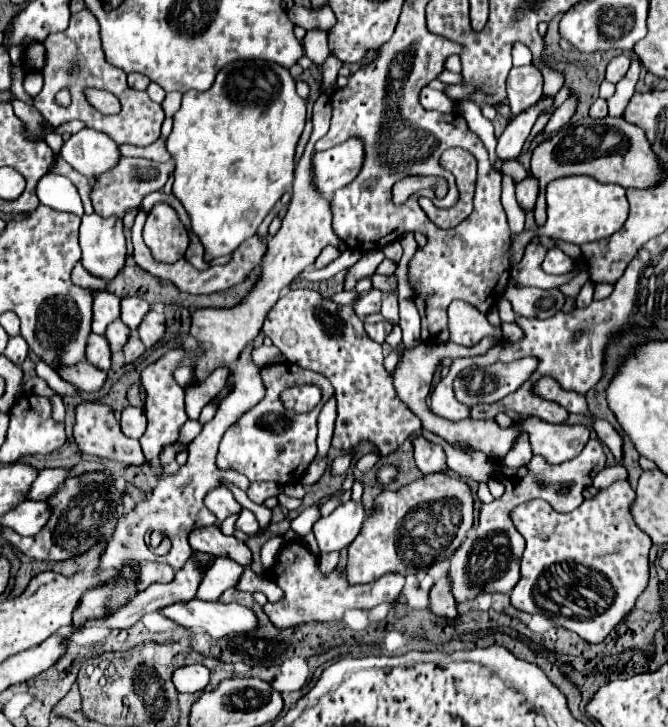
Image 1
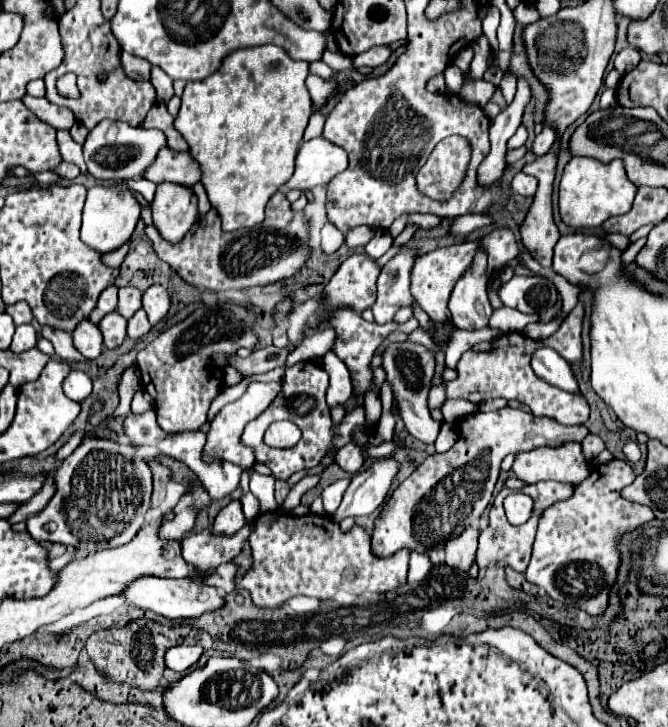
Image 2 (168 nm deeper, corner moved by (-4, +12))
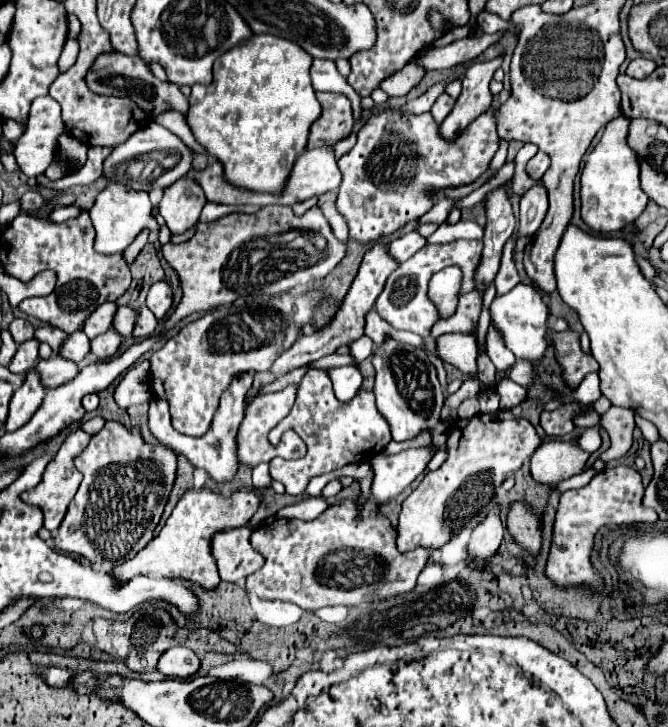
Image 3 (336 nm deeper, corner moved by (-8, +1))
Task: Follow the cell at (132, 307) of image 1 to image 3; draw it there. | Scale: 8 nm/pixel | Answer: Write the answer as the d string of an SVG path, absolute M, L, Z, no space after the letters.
M119 307L115 317L113 317L113 329L121 337L129 337L133 327L135 327L135 319L137 319L137 311L133 311L129 307Z

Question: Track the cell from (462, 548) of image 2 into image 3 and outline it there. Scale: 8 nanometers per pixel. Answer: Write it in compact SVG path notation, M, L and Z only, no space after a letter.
M497 507L493 513L489 513L473 531L469 541L469 555L471 561L477 561L477 567L483 567L491 555L501 545L505 533L505 523L501 519L501 509Z

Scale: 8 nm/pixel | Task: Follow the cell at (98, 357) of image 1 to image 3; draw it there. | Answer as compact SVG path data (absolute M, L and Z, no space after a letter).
M75 331L73 335L69 335L61 343L59 353L61 353L61 357L65 357L69 361L81 363L87 357L87 353L89 353L89 339L87 339L87 335L81 333L81 331Z

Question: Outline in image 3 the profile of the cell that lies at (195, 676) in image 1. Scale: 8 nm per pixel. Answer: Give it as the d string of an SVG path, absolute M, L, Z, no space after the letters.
M173 647L165 651L157 663L157 671L167 677L189 677L197 673L199 657L187 647Z

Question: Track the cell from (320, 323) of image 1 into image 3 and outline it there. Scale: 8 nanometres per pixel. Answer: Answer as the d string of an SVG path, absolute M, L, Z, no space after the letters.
M471 291L469 295L459 299L457 311L453 313L453 317L441 319L441 323L435 325L431 335L433 337L441 337L441 335L447 335L447 333L475 335L481 309L483 309L483 293L481 291Z

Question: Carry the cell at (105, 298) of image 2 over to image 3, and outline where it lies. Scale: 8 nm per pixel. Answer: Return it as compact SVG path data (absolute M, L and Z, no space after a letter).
M103 303L101 307L97 307L97 311L93 311L93 315L89 315L89 319L85 319L85 327L81 327L81 331L89 339L109 331L109 327L113 325L115 311L117 311L115 303Z

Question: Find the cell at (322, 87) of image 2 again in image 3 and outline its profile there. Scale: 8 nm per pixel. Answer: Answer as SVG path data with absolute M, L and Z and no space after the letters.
M317 93L323 107L321 117L311 125L307 149L333 147L339 139L345 139L353 131L351 101L343 93Z

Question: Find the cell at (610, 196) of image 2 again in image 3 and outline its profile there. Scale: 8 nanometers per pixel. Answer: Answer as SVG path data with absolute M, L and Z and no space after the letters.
M625 117L613 119L605 131L601 141L589 153L583 175L581 175L581 215L583 221L601 233L613 233L633 223L647 207L649 197L641 191L639 185L639 159L637 153L627 145L627 127L629 121Z

